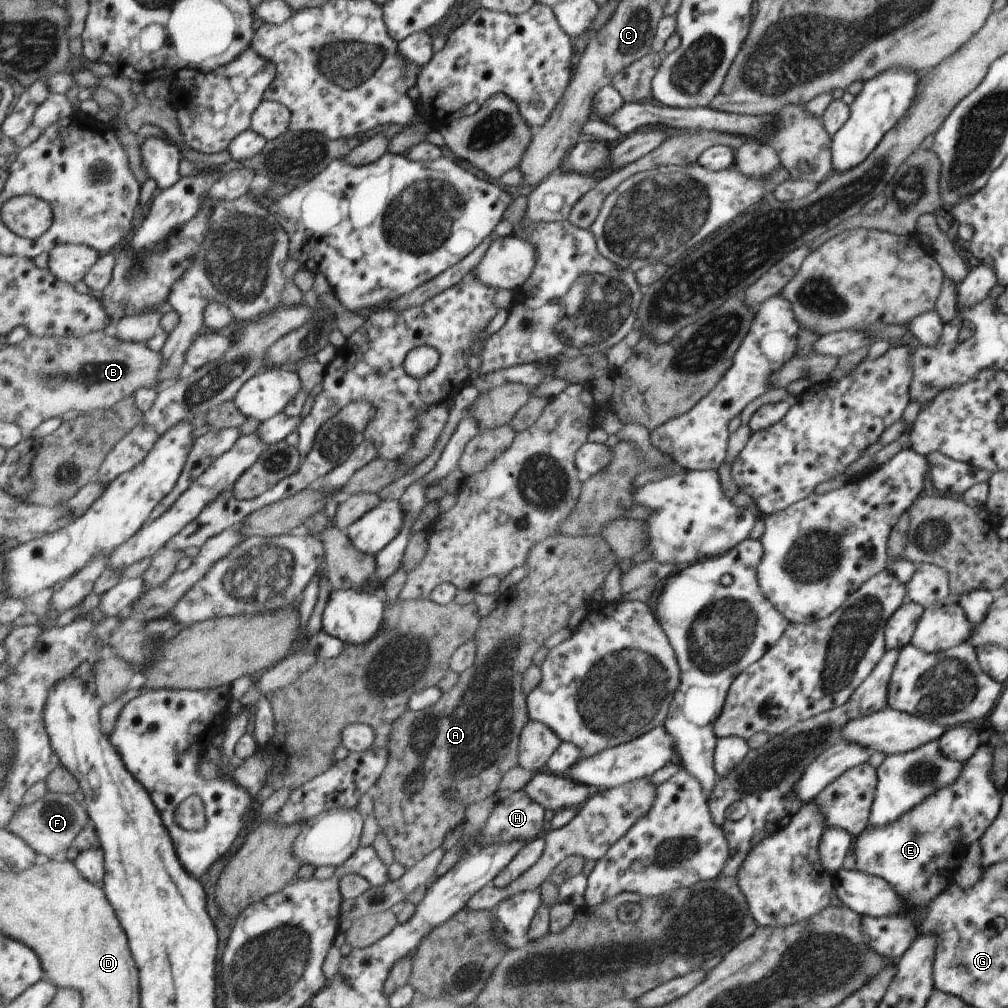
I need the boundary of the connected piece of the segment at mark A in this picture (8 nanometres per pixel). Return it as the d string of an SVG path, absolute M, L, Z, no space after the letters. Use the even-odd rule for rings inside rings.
M547 537L545 542L540 542L531 548L529 558L526 560L526 566L528 569L526 577L509 590L508 593L503 594L497 602L496 609L482 618L482 624L473 638L478 646L476 663L460 674L459 682L449 692L444 693L437 704L422 711L414 711L408 708L397 721L391 722L391 732L389 733L387 743L387 750L390 750L388 763L383 774L379 776L379 780L374 784L374 789L371 793L372 810L378 826L385 830L389 834L389 838L391 838L391 844L396 854L396 862L405 866L407 870L417 865L422 858L427 858L428 854L433 854L434 850L437 850L439 846L443 846L443 836L455 828L455 826L463 826L463 822L467 822L467 806L471 806L471 803L483 800L487 796L493 796L497 792L503 776L511 768L515 768L515 766L520 764L520 737L522 736L522 730L526 728L526 724L530 721L530 714L527 710L528 695L525 695L525 692L521 690L521 680L525 676L523 672L527 670L528 666L533 664L535 652L545 644L547 637L555 634L555 632L559 632L561 628L567 627L573 611L581 608L587 609L592 601L591 597L595 594L595 590L599 590L599 588L549 588L549 537ZM450 790L457 791L454 797L459 802L452 802L447 798Z

